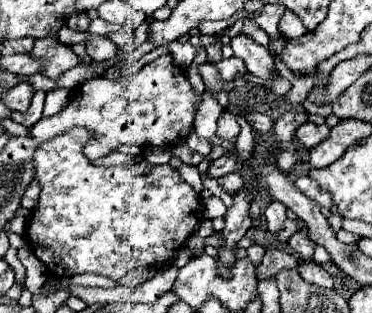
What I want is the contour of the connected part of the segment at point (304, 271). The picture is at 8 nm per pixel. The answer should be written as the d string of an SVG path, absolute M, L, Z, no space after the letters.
M299 262L299 274L305 282L309 284L315 284L315 286L323 286L323 288L333 288L333 278L331 274L321 266L321 264L315 264L315 262Z

